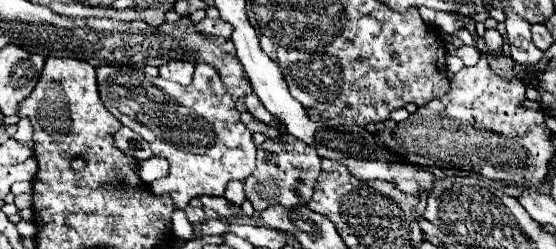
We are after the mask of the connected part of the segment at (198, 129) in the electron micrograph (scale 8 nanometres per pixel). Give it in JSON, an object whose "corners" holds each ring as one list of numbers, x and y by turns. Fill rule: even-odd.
{"corners":[[197,64,193,82,189,86,181,86,181,84,163,80,161,76,153,78,133,66,99,66,97,68,97,86,99,86,103,106,111,114,115,114,115,118,123,126,141,134,151,144,151,150,155,156,161,156,171,164,169,176,151,182,149,188,157,196,169,194,177,208,183,210,191,198,197,198,203,194,223,196,223,192,231,180,245,180,253,172,257,146,253,144,251,130,241,124,239,110,235,108,231,94,225,90,225,86,213,66]]}

